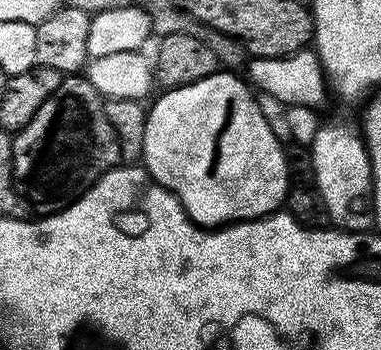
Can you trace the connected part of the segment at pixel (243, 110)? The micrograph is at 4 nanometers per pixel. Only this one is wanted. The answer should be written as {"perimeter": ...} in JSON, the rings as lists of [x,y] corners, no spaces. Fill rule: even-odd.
{"perimeter":[[[216,73],[184,87],[172,87],[164,90],[162,92],[163,96],[147,111],[142,166],[150,173],[151,178],[156,183],[161,184],[164,189],[178,197],[179,204],[186,209],[187,215],[193,222],[208,229],[218,229],[228,223],[242,223],[249,219],[262,219],[264,215],[276,214],[284,206],[289,190],[289,184],[287,184],[287,159],[283,156],[284,144],[279,141],[277,136],[273,135],[272,129],[269,129],[268,122],[261,115],[261,109],[258,107],[258,101],[253,94],[252,88],[242,78],[239,80],[237,76],[239,75],[235,73]]]}

